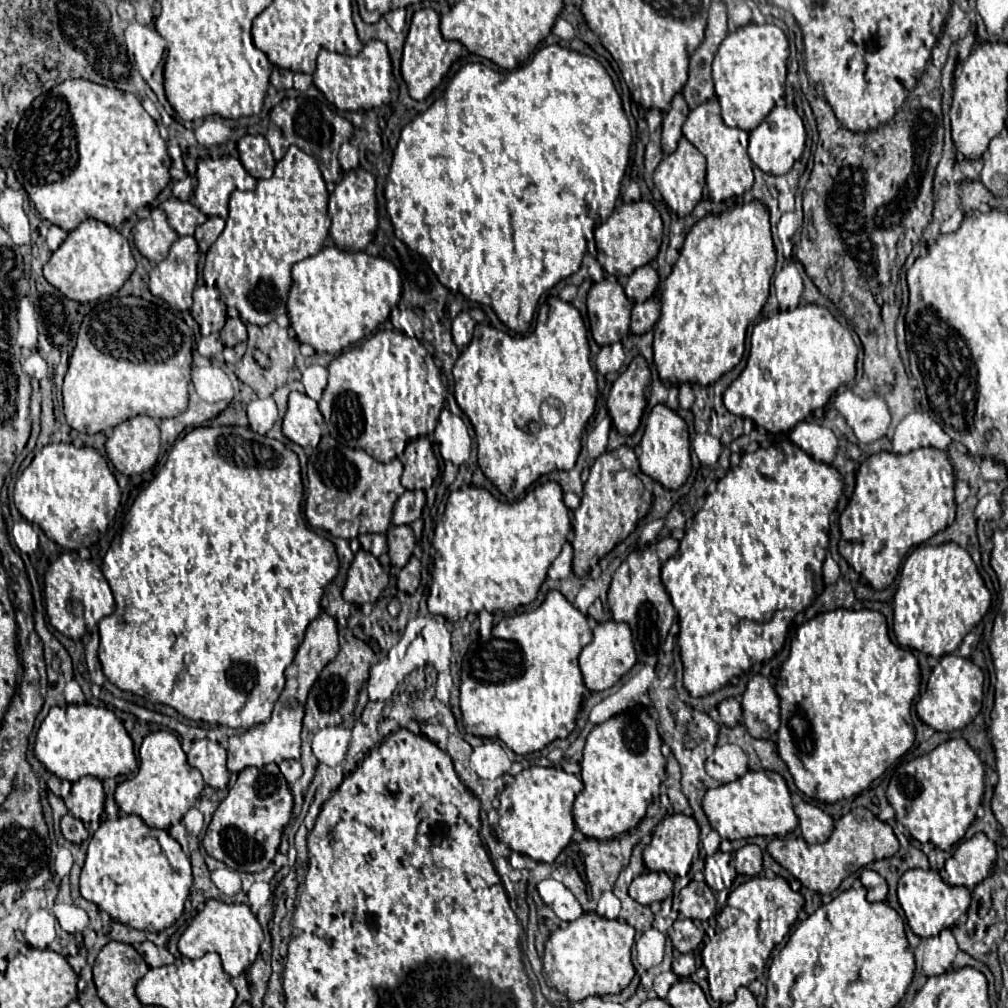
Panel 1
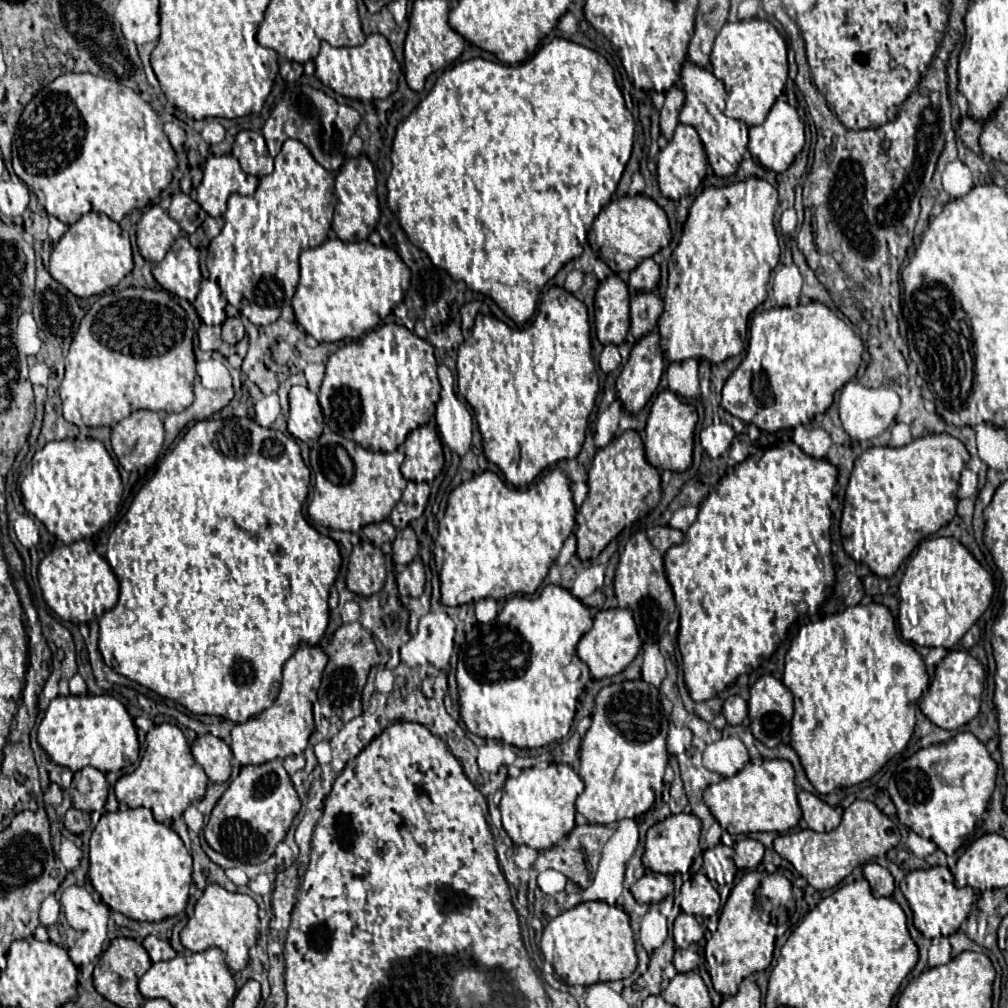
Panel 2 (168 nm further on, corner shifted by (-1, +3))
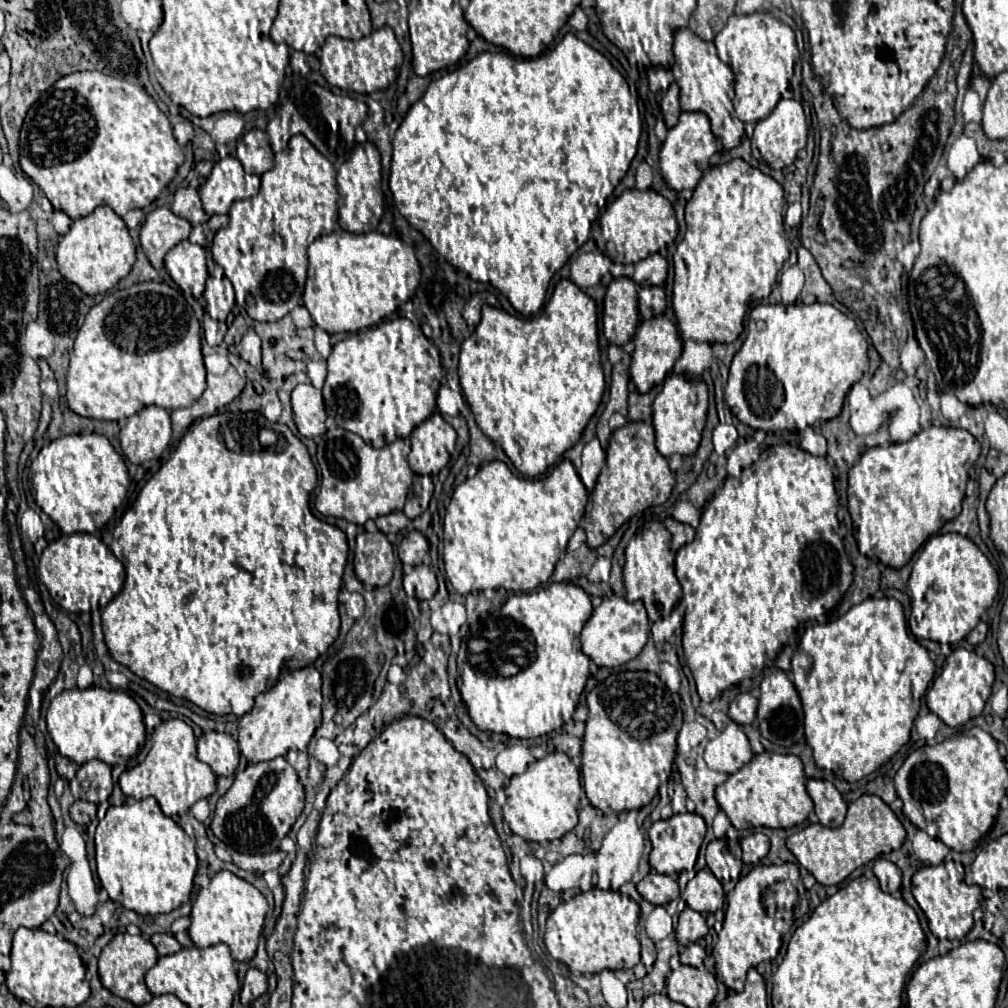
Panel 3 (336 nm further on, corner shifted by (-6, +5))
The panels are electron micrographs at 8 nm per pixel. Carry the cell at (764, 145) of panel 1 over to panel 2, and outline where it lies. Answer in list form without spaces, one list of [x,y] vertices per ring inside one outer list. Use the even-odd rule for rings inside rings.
[[[776,101],[772,111],[768,113],[766,121],[762,125],[750,127],[748,132],[748,150],[754,155],[754,159],[760,161],[766,169],[772,169],[776,173],[782,173],[790,167],[794,157],[802,151],[804,147],[804,123],[800,121],[798,113],[794,107],[790,107],[784,101]]]

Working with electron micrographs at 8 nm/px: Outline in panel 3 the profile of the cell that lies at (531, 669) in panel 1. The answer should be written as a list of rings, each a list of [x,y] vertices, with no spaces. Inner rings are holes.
[[[551,583],[547,589],[511,595],[499,613],[501,617],[495,619],[489,629],[485,629],[483,633],[481,629],[477,629],[477,639],[461,639],[461,651],[457,655],[457,687],[471,721],[481,731],[505,733],[515,739],[535,739],[559,731],[565,723],[571,721],[579,695],[583,693],[589,679],[591,659],[581,651],[579,635],[593,613],[591,597],[575,583]],[[505,665],[517,665],[517,673],[505,677],[501,671]]]

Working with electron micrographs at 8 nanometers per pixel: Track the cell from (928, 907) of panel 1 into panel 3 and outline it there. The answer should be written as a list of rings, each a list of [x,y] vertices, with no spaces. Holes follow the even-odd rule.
[[[945,861],[935,867],[923,867],[913,875],[911,893],[923,909],[929,929],[938,939],[963,939],[973,927],[973,911],[981,907],[982,893],[979,885],[965,885],[959,877],[957,865]]]

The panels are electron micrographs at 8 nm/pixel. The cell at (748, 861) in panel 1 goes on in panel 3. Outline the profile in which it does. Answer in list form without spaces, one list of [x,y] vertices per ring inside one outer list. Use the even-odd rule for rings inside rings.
[[[753,833],[741,841],[743,863],[757,865],[769,853],[769,839],[763,833]]]

